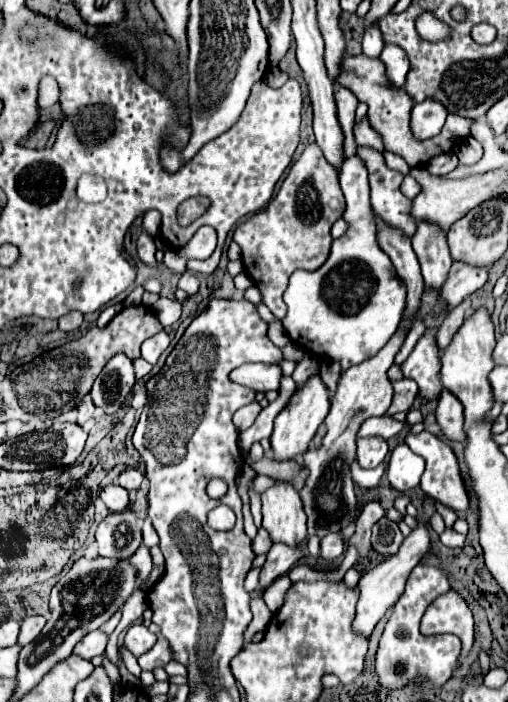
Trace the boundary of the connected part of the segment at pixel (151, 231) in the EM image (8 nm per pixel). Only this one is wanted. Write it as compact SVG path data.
M147 212L147 214L143 216L143 230L145 230L149 236L157 236L159 224L161 224L161 214L159 214L159 212Z

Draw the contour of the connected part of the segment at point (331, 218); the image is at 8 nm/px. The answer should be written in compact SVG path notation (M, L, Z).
M315 142L309 144L301 158L291 166L281 190L267 208L239 224L233 234L233 240L241 246L241 262L251 274L249 278L261 290L263 304L279 320L287 312L281 296L287 288L289 276L295 270L317 270L329 258L333 242L331 226L345 212L345 198L337 176L339 172L325 160L321 148Z

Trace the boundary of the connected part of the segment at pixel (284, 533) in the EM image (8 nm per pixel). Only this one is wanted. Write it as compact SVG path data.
M277 480L261 494L263 500L263 526L271 534L273 542L285 542L295 546L307 536L307 516L301 506L299 492L291 482Z

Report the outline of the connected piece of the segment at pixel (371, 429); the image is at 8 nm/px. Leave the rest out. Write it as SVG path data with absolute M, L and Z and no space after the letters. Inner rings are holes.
M369 418L361 424L361 430L357 432L357 438L367 438L367 436L381 436L381 438L391 438L393 434L399 434L403 428L401 422L393 420L393 418Z

